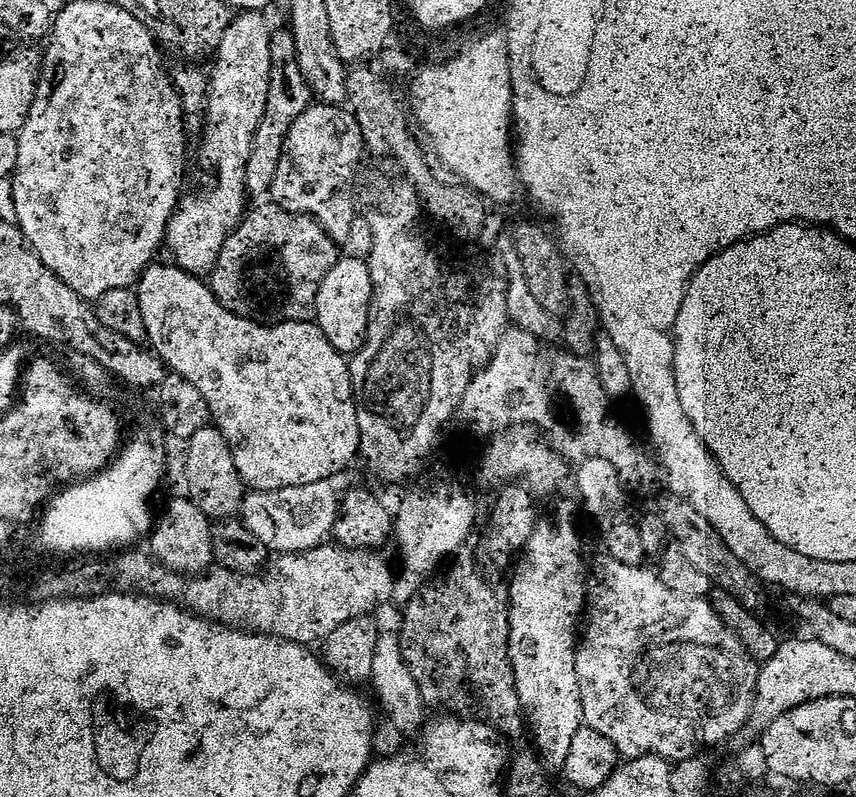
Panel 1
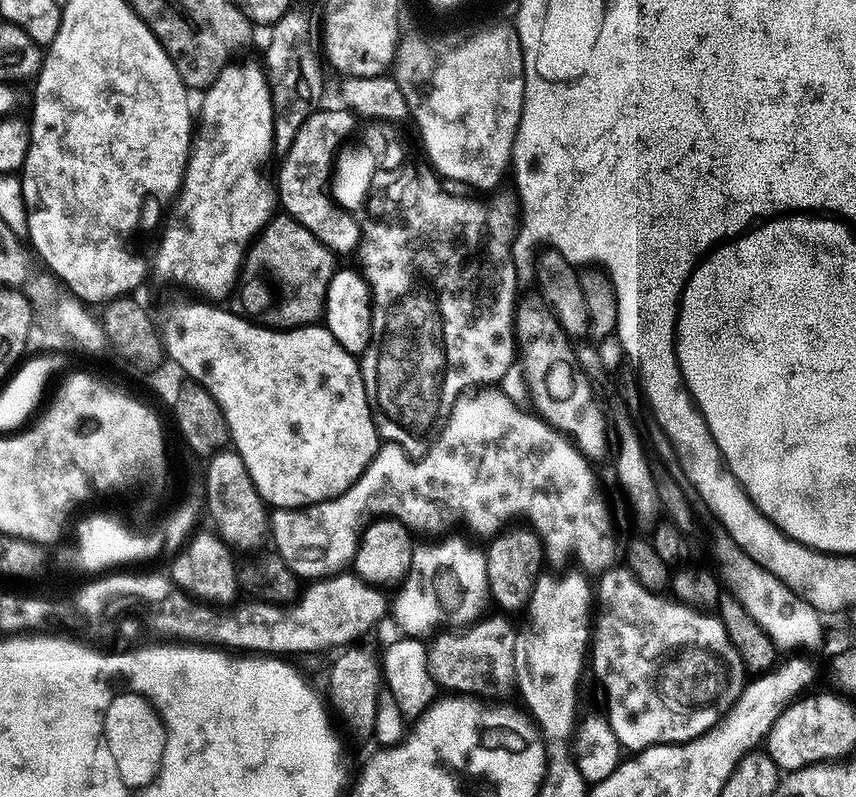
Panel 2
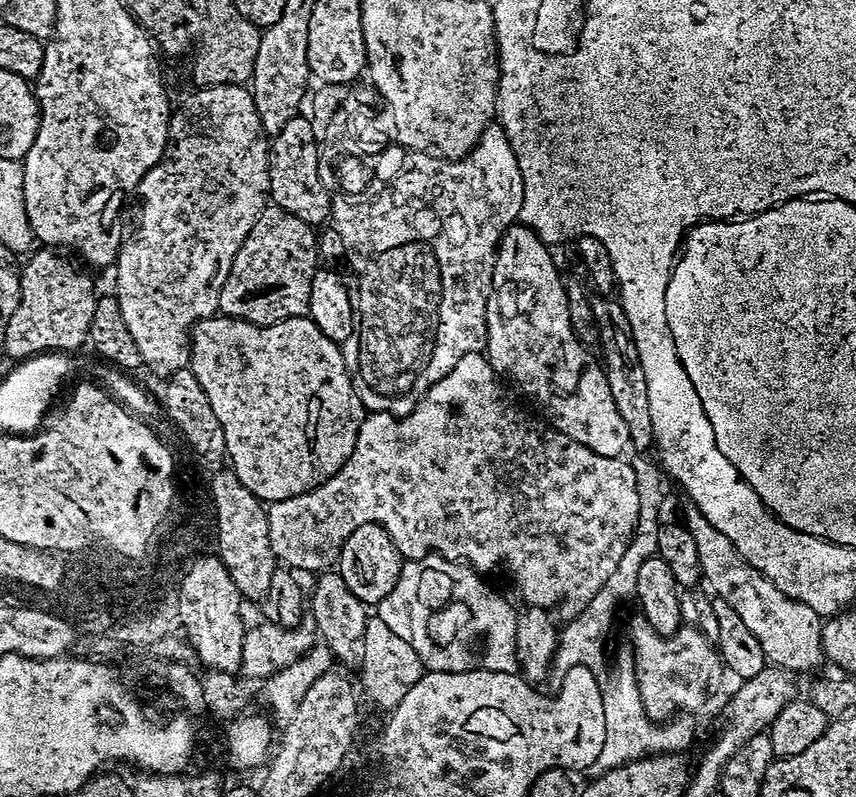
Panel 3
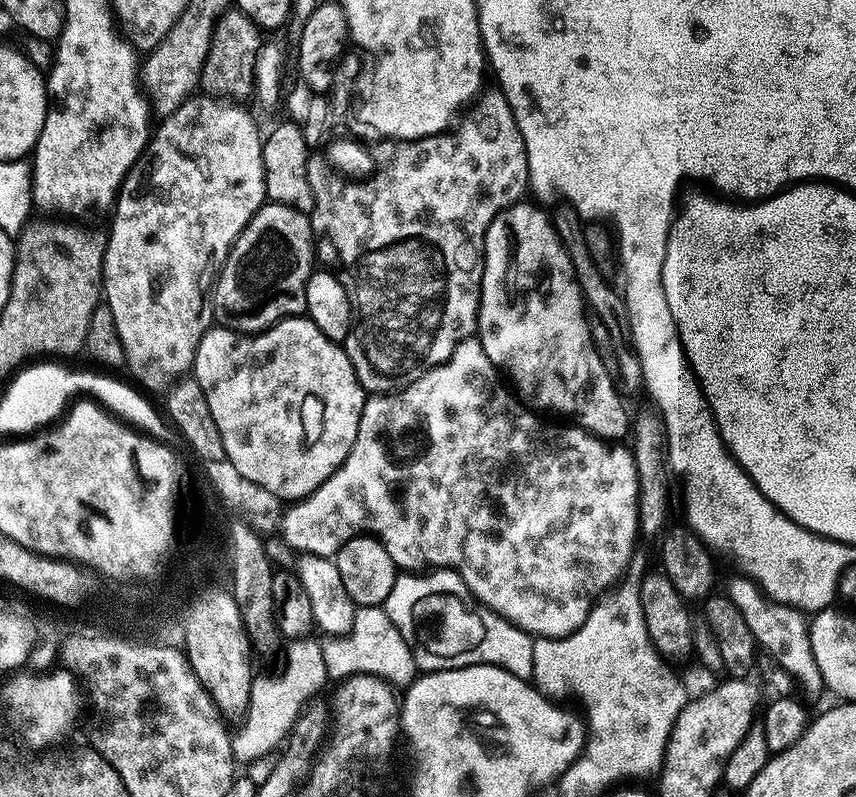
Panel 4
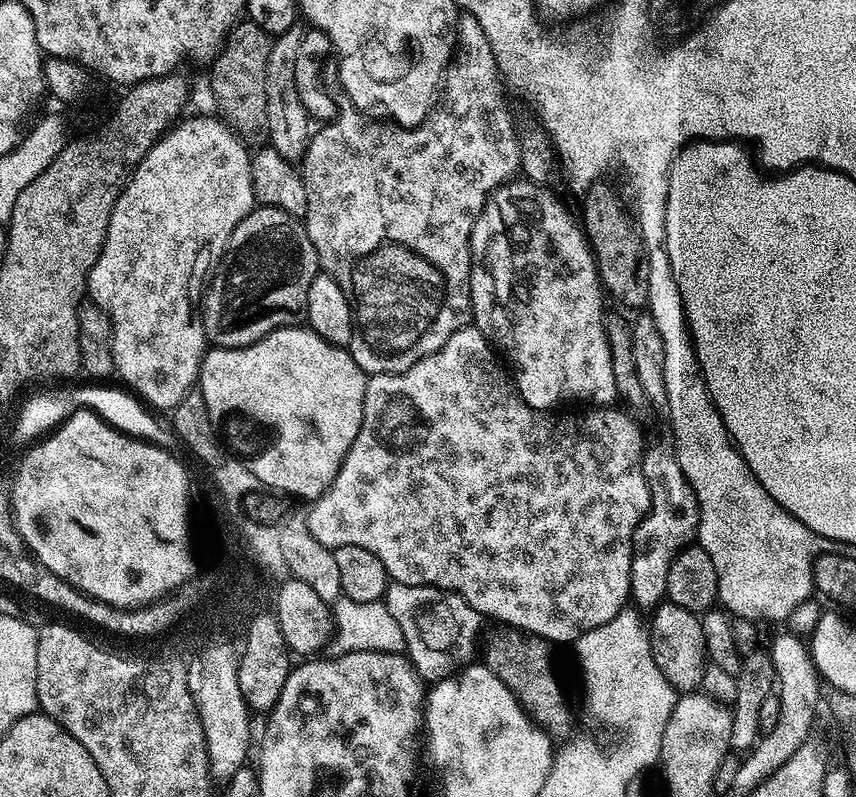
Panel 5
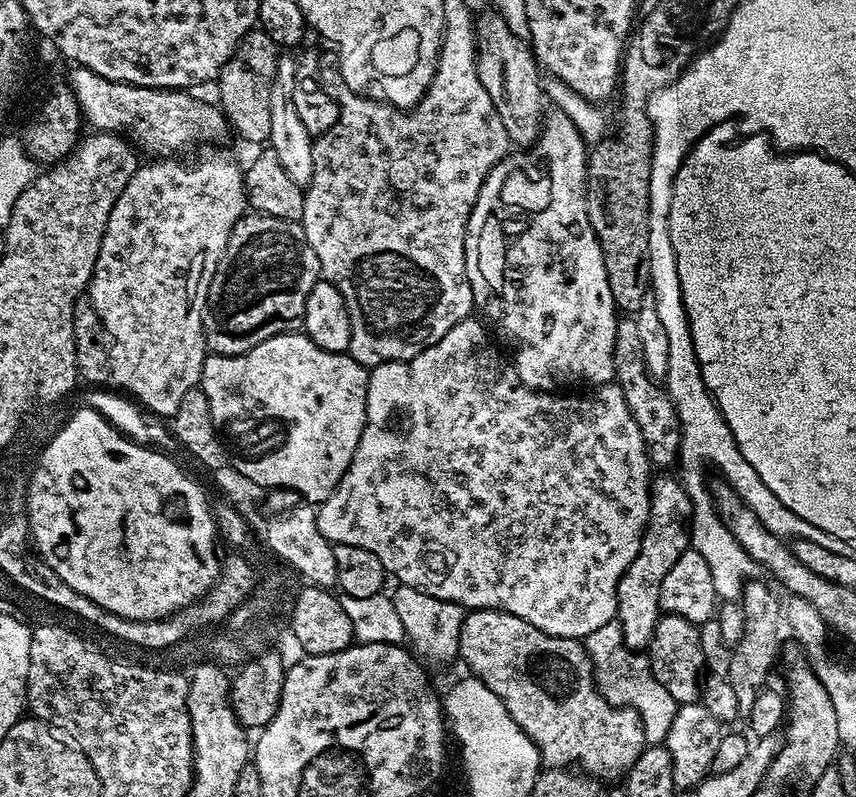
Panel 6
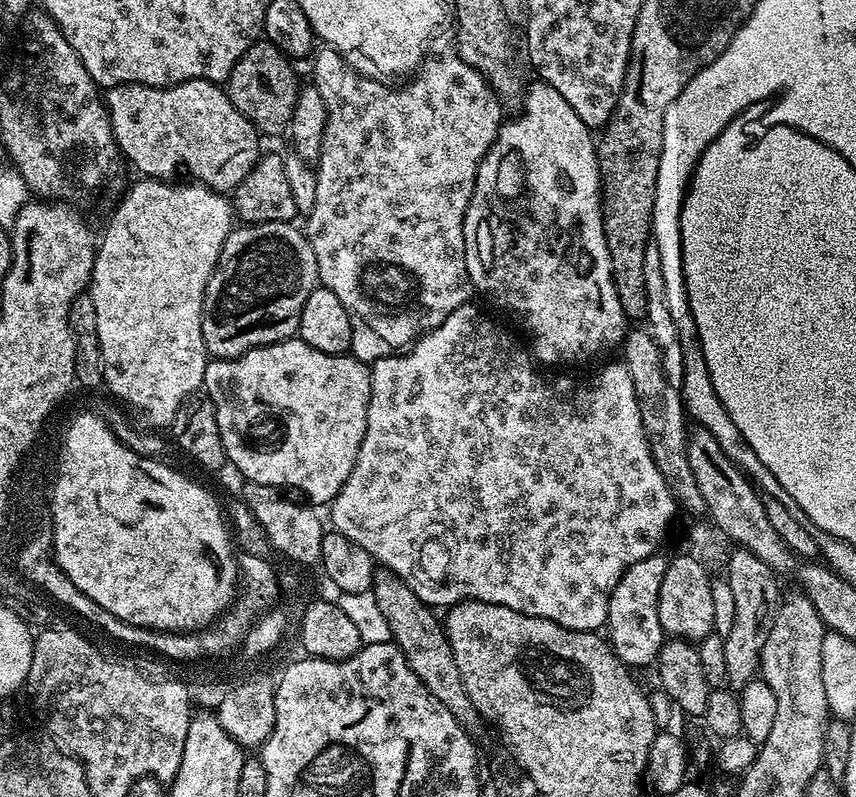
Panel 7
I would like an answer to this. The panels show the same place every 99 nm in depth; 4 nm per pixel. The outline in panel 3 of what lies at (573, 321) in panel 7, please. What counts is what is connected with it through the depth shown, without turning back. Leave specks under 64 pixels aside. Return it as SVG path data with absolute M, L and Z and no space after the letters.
M522 223L511 224L504 231L504 236L500 239L500 248L496 252L496 269L494 270L494 278L492 279L492 295L488 297L488 313L486 314L486 322L488 323L488 342L486 345L488 365L497 374L504 375L505 372L545 412L545 414L543 413L545 417L553 416L553 420L550 420L551 427L557 428L559 432L566 434L570 438L574 438L574 442L582 442L582 446L594 450L594 454L623 457L625 455L624 451L628 452L630 448L630 431L627 430L624 419L618 414L618 409L614 404L614 397L610 394L610 387L603 363L597 357L595 360L580 345L580 340L576 337L575 330L572 329L572 312L568 309L568 292L564 289L564 280L560 277L559 270L556 269L556 260L552 257L552 252L553 249L540 240L534 230L530 230Z

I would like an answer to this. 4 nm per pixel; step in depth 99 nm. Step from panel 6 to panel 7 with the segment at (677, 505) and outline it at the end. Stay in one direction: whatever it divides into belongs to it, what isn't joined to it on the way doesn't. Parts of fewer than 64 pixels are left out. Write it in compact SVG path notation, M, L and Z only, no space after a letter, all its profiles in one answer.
M657 554L634 562L608 597L606 640L612 645L612 653L629 669L655 665L664 645L666 637L662 622L658 622L658 590L662 590L662 574L666 574L668 561L667 555Z

